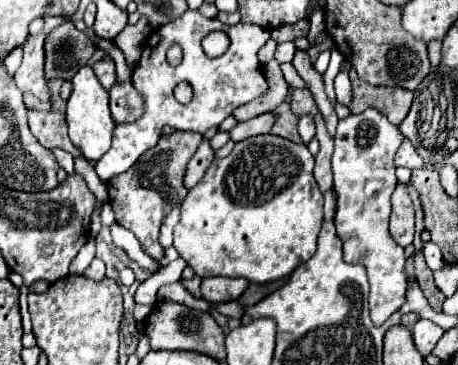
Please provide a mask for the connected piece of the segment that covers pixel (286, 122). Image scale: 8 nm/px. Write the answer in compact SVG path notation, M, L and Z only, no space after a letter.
M292 87L288 89L286 101L284 101L282 105L278 105L276 111L274 111L274 115L276 115L276 125L270 129L270 133L272 133L272 135L286 137L286 139L290 139L290 141L294 141L294 143L302 143L302 139L300 139L300 135L298 135L298 129L296 129L298 117L290 111L290 91L292 91Z

